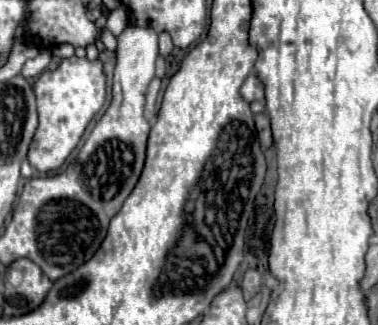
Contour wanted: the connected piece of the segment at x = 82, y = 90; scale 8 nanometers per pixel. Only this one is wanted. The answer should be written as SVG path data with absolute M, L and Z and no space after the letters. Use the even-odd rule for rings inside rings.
M77 55L63 59L57 69L41 73L41 77L35 81L35 95L37 95L39 127L35 131L27 159L31 167L35 167L39 173L47 173L59 169L65 163L69 153L77 147L89 121L105 105L107 93L105 93L105 73L101 59L89 61Z

